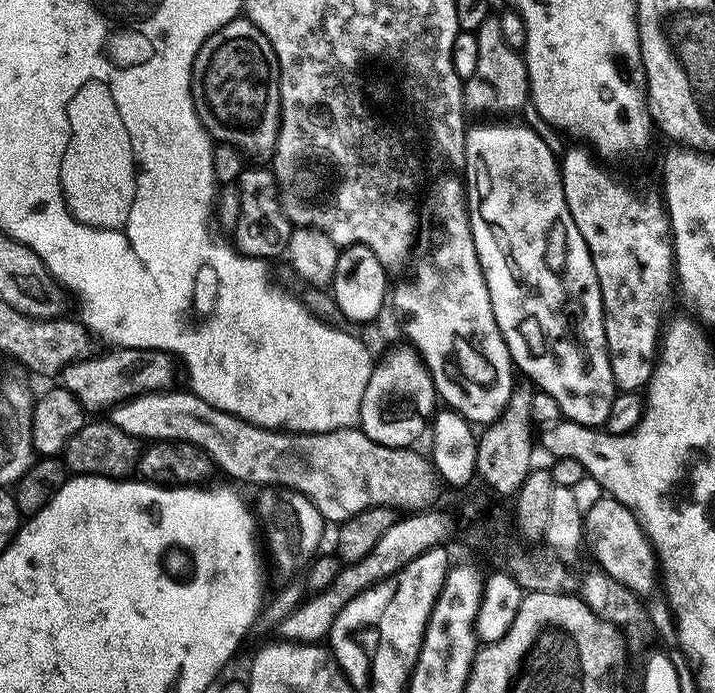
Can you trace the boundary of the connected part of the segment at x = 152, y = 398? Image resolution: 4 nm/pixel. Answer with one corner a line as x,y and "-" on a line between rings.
190,391
146,392
133,396
116,405
110,412
110,423
118,426
126,434
136,437
141,442
157,440
177,440
186,442
198,450
202,450
212,460
217,469
225,472
227,479
244,484
260,484
259,486
279,486
291,488
293,492
301,492
324,515
325,521
339,526
344,521
354,518
354,514
362,514
362,510
371,508
395,508
397,510
423,510
435,505
436,482
438,473
431,459
415,447
391,448
374,442
374,438
366,438
359,427
343,428
333,432
281,432
274,428
259,428
247,424
242,418
226,414
210,402
202,402

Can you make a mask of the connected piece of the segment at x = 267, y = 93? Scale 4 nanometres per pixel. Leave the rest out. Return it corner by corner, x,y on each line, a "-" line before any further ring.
247,18
232,20
202,46
192,71
192,97
213,141
233,144
245,157
271,157
280,129
280,67
274,46

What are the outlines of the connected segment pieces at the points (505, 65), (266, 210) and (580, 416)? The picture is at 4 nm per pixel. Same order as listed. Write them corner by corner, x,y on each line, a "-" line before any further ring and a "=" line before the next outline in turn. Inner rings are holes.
490,14
475,33
478,38
478,70
464,84
464,103
476,112
516,112
529,103
528,71
524,57
506,42
499,15
=
245,167
238,185
241,192
241,214
234,227
234,243
241,252
259,260
275,261
275,256
283,257
288,250
293,225
282,210
280,188
276,185
276,175
271,167
=
476,124
467,129
464,138
463,159
468,160
468,178
466,177
466,203
468,205
468,221
472,227
474,246
478,254
478,262
482,274
486,278
486,290
490,290
490,306
494,310
494,322
498,322
498,330
506,342
512,355
512,363
520,368
536,383
541,392
550,394
554,402
558,402
560,415
565,420
572,420
581,428
599,429
610,414
610,402
614,402
618,391
614,382
614,374
608,357
608,343
604,329
604,303
602,290
598,282
598,274
594,270
594,262
590,258
590,250
586,246
586,238
578,234
578,226
570,214
570,206
566,206
566,194
560,177
560,162
557,153
542,142
535,127
524,124

